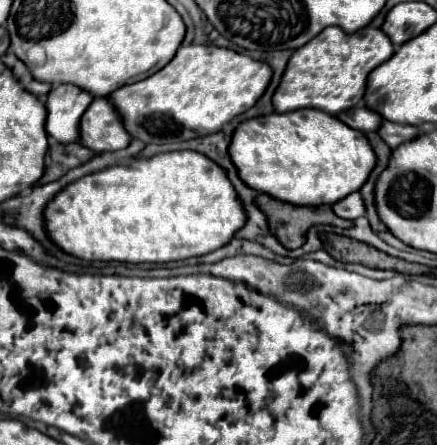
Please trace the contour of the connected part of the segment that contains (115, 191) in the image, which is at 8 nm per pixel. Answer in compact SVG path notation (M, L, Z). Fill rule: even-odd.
M193 150L137 158L131 164L113 166L85 176L59 192L45 210L47 232L65 252L85 260L117 260L131 264L165 264L205 256L227 246L233 240L233 234L243 228L243 222L247 222L247 214L235 186L231 186L231 180L227 178L227 172L205 154Z

